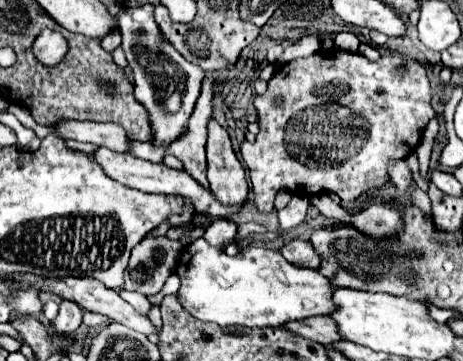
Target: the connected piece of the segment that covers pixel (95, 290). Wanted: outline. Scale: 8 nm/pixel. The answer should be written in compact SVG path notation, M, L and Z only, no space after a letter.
M53 278L53 282L41 282L41 290L61 294L65 300L77 302L81 308L99 312L113 322L125 324L147 336L159 334L145 314L139 314L131 304L119 298L115 290L109 290L93 278Z

